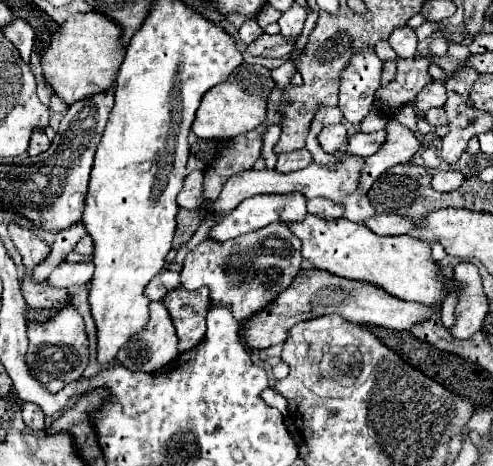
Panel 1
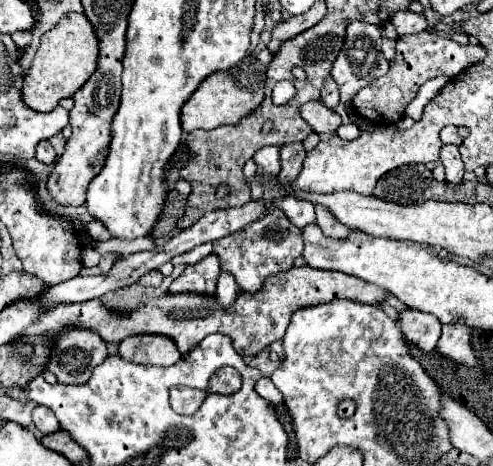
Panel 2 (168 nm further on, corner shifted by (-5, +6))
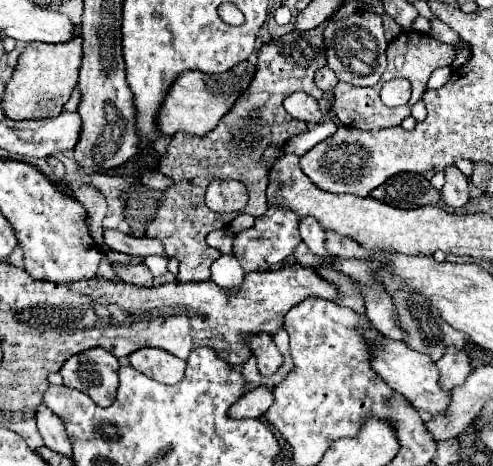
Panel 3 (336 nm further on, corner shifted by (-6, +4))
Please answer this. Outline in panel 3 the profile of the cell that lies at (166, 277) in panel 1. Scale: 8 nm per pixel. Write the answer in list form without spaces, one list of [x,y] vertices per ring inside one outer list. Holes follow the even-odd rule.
[[[148,256],[148,258],[144,258],[144,264],[148,266],[148,270],[150,270],[154,276],[160,276],[160,274],[166,272],[168,260],[166,260],[166,258],[160,258],[160,256]]]

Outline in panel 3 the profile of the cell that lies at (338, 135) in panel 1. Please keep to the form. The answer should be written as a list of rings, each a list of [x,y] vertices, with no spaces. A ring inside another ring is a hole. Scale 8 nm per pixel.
[[[294,92],[284,100],[284,108],[286,112],[296,118],[296,120],[304,120],[306,124],[318,124],[322,118],[322,110],[318,106],[318,102],[304,94],[304,92]]]

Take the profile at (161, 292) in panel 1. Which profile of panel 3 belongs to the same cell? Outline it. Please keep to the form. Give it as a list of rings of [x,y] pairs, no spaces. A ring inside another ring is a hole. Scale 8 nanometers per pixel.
[[[112,262],[112,270],[114,274],[122,280],[122,282],[128,282],[128,284],[136,284],[136,286],[152,286],[152,272],[144,266],[144,264],[138,264],[138,266],[122,266],[122,264],[116,264]]]

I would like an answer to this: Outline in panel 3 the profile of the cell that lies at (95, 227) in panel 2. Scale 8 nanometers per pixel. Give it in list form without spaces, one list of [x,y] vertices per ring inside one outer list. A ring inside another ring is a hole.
[[[106,230],[104,232],[104,240],[106,244],[116,250],[116,252],[122,252],[122,254],[130,254],[130,256],[150,256],[150,254],[158,254],[158,256],[164,256],[166,258],[166,252],[164,252],[164,246],[160,244],[160,240],[156,238],[136,238],[136,236],[130,236],[130,234],[122,234],[118,230]]]

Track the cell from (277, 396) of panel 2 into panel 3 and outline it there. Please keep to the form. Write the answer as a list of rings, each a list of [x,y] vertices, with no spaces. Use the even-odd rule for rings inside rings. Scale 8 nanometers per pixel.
[[[260,386],[260,388],[248,390],[240,400],[236,400],[236,404],[232,404],[228,414],[238,420],[262,418],[270,408],[270,404],[272,404],[272,390]]]

